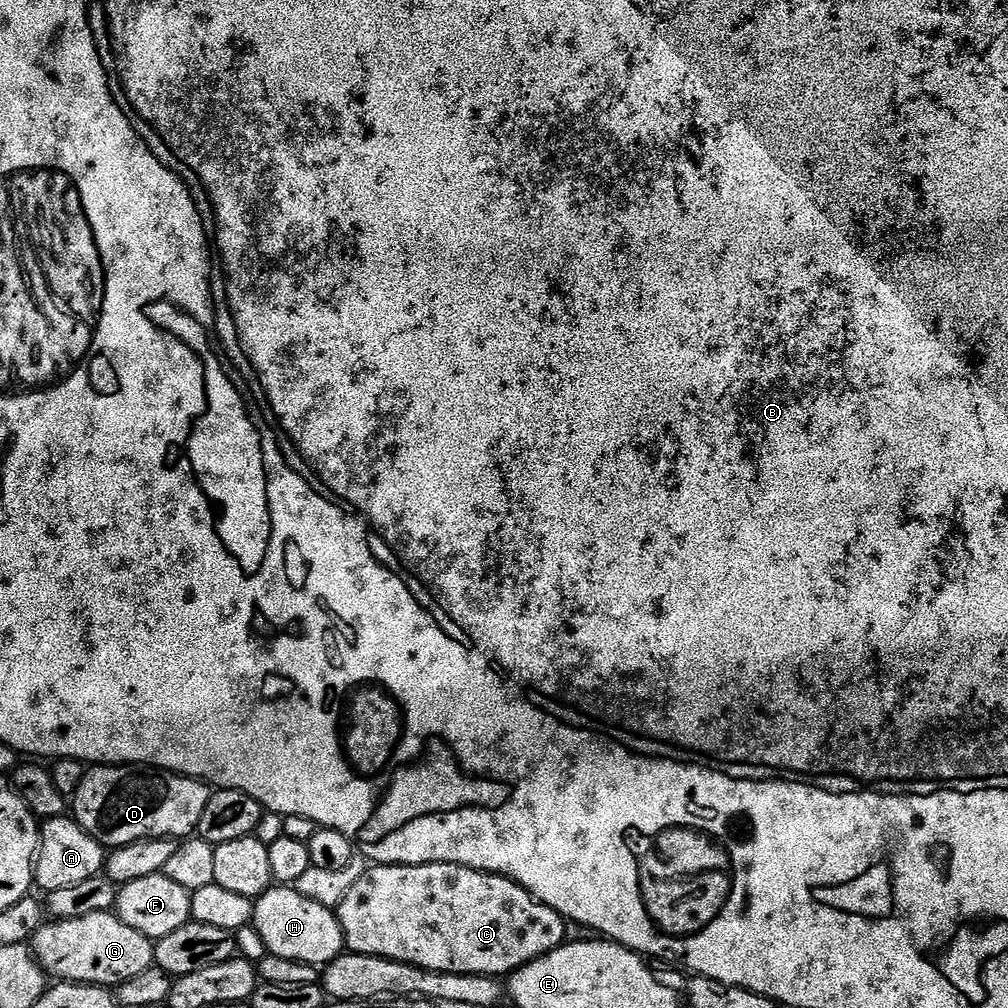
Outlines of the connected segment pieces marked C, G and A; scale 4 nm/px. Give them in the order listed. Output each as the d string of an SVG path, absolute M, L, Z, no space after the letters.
M382 864L369 867L354 882L354 887L342 898L338 909L340 925L344 931L344 943L349 953L358 956L380 956L384 960L393 960L399 964L413 964L416 968L425 968L427 972L445 972L455 976L490 976L504 978L513 972L517 972L522 966L526 966L531 960L539 956L550 954L554 949L565 943L568 935L568 924L564 917L559 916L550 906L538 902L520 884L505 876L494 876L491 872L479 872L466 866L457 864Z
M115 911L46 922L32 935L30 947L44 975L56 982L119 986L156 963L154 941L126 926Z
M71 815L55 816L52 820L43 821L40 829L40 846L38 859L34 864L34 884L37 889L41 888L44 894L54 890L62 890L66 886L74 886L78 882L86 882L86 878L94 878L101 875L106 868L106 849L104 845L96 841L90 834L82 830Z

